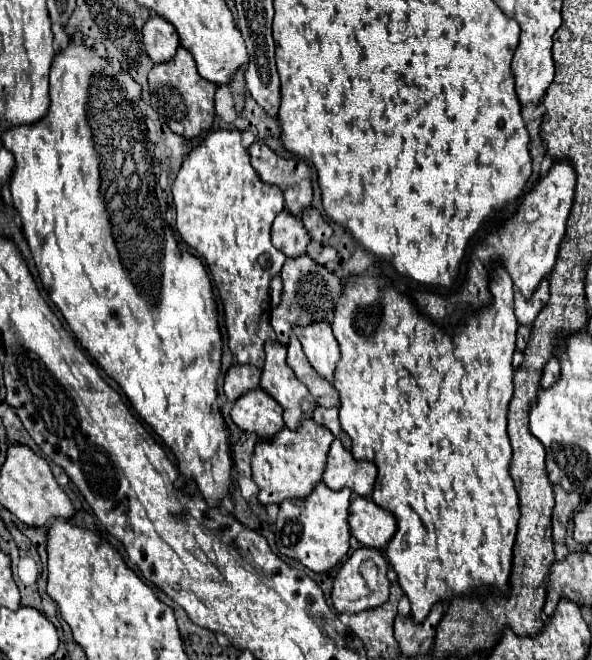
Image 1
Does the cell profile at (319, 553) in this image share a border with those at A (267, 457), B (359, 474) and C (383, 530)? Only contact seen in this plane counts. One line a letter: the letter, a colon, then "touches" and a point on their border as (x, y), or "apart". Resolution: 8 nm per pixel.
A: touches (302, 499)
B: touches (338, 489)
C: touches (347, 516)

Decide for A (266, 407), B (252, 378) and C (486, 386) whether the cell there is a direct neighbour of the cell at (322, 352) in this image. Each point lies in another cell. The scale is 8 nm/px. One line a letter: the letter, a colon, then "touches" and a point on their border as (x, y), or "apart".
A: apart
B: apart
C: touches (339, 350)

